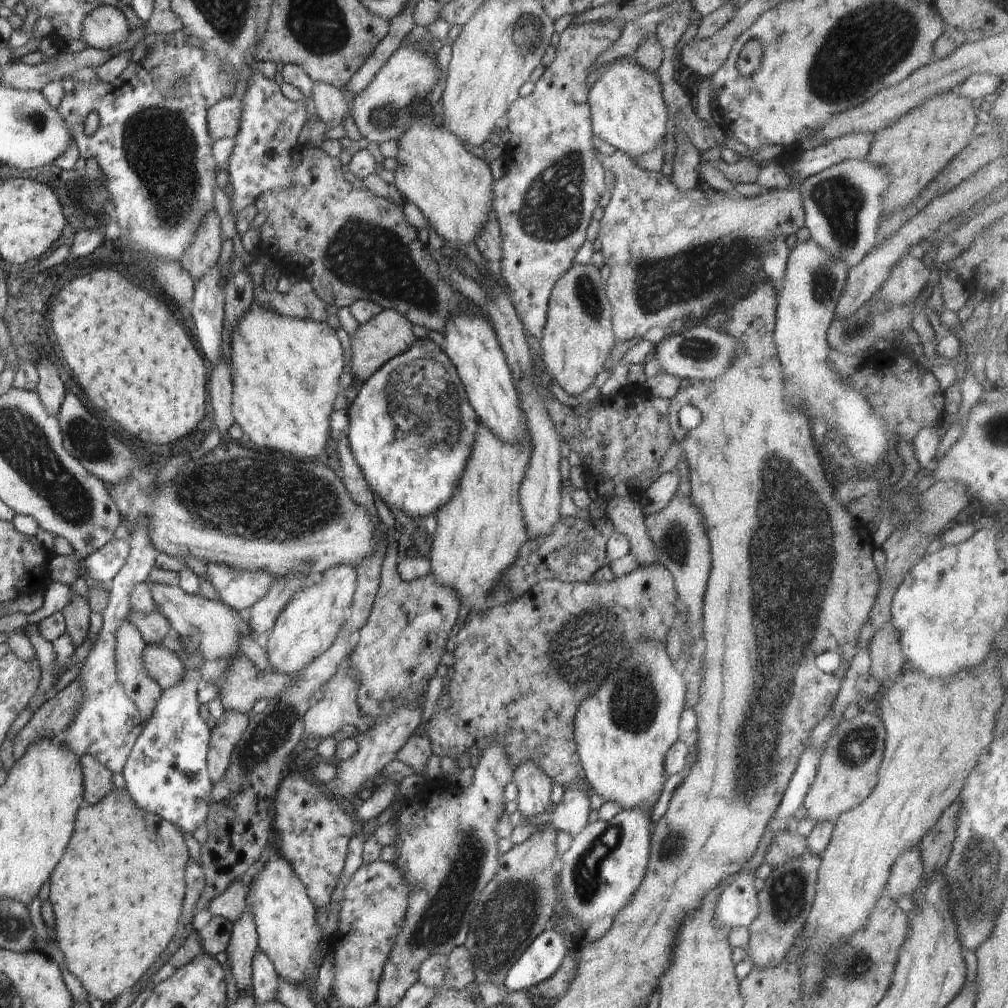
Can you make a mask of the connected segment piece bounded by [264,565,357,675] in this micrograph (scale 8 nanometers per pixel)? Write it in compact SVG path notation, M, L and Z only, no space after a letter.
M350 565L332 567L322 574L324 582L301 589L286 603L271 628L264 650L273 670L280 668L288 675L298 675L317 656L324 654L336 640L345 621L345 608L353 601L357 573Z

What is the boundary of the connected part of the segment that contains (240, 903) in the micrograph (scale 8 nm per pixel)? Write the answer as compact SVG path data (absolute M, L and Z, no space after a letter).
M235 881L221 896L210 902L207 917L223 917L234 924L247 912L248 887Z

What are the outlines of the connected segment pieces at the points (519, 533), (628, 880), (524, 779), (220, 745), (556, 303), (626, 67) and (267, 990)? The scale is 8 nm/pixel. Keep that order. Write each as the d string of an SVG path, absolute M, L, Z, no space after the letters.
M479 423L472 452L463 467L458 487L454 495L437 509L438 526L429 554L431 573L442 585L454 589L460 602L468 603L472 611L485 611L488 608L491 586L512 565L522 544L530 540L519 502L520 484L530 456L531 444L526 439L516 443L505 442Z
M644 807L621 811L611 820L589 823L572 840L570 849L562 857L562 872L558 876L560 897L565 907L564 917L574 917L584 932L605 916L615 916L640 887L646 873L651 848L651 812Z
M523 761L513 771L513 782L518 787L518 811L524 817L524 822L536 817L538 814L546 812L546 808L551 804L551 789L553 781L547 777L544 770L533 761Z
M225 710L224 719L212 727L207 767L213 783L218 782L227 771L230 755L245 733L249 721L244 713Z
M575 262L555 283L548 307L543 336L536 345L536 350L541 353L539 363L566 393L583 397L583 392L604 370L616 343L612 327L613 309L599 269L591 263L580 265Z
M621 57L589 88L588 102L593 134L625 152L632 160L654 148L663 147L670 120L661 82L655 72L646 70L628 57Z
M256 950L251 963L252 996L256 1002L275 1001L279 975L276 973L272 962L260 951Z

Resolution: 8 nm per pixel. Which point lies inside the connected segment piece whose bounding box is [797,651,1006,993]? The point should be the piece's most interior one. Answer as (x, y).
(935, 729)

